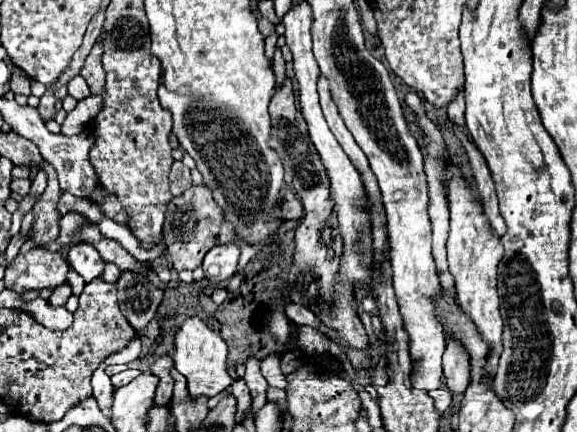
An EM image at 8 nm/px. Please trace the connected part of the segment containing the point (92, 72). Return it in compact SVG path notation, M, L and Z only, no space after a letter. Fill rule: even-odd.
M100 36L100 38L96 40L94 48L90 50L90 54L88 54L88 58L86 58L82 70L80 70L80 74L84 76L84 80L86 80L88 86L90 86L90 92L92 92L92 94L104 94L104 92L106 92L106 90L104 90L106 72L104 72L104 68L102 68L102 52L104 52L104 48L102 48L102 36Z

